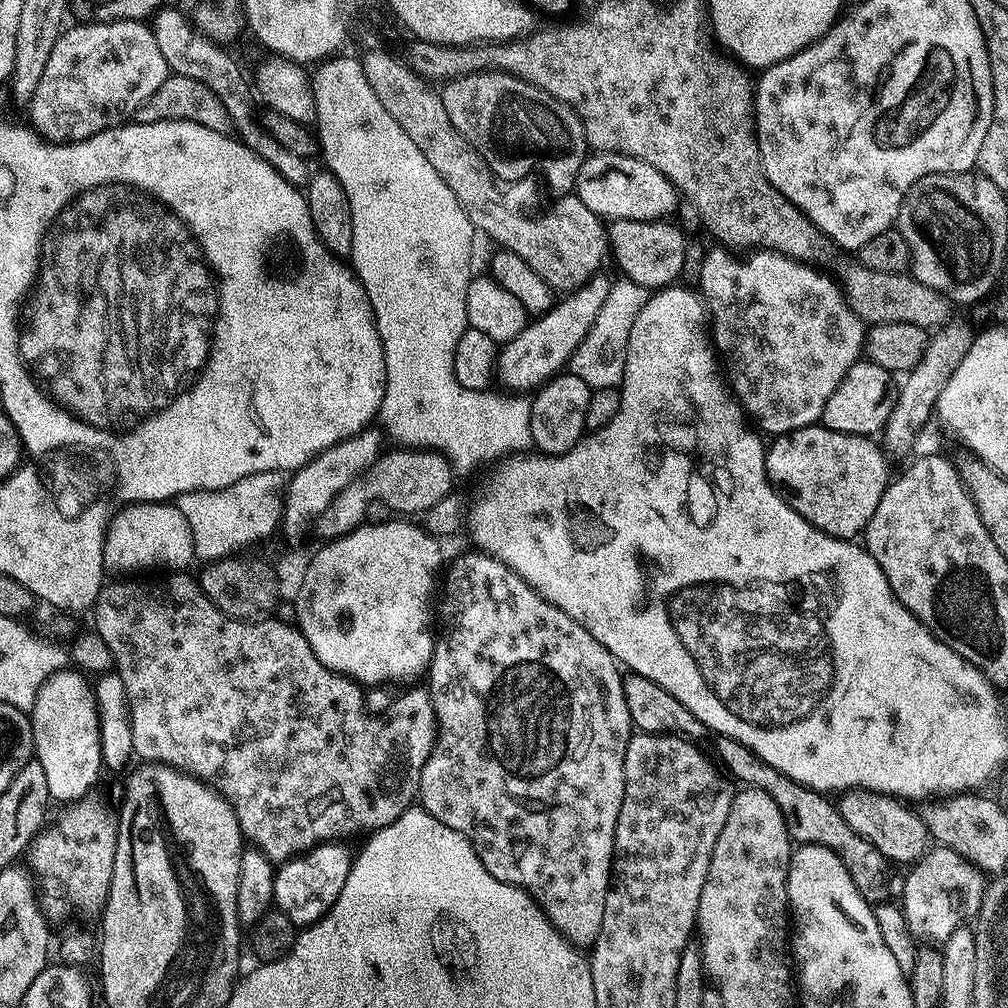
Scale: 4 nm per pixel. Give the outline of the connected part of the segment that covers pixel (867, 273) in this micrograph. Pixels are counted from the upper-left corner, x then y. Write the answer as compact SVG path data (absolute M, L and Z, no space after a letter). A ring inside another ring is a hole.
M853 262L844 268L842 291L848 305L858 314L865 325L889 324L890 322L906 322L910 326L918 326L925 330L936 330L949 323L949 300L942 294L930 290L930 286L922 286L910 274L899 272L875 272L866 265Z

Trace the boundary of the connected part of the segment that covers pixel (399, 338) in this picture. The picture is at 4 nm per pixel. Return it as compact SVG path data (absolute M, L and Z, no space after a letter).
M336 54L323 61L315 69L315 71L317 70L316 76L314 72L311 77L314 102L316 103L314 128L318 133L320 152L322 157L324 156L325 162L328 163L325 164L327 171L334 173L342 182L342 188L346 190L346 194L350 198L350 210L354 222L354 242L352 243L350 264L368 292L372 312L376 316L376 329L384 343L386 390L382 398L378 420L379 423L384 423L389 438L400 443L397 445L401 449L439 452L441 456L448 459L448 463L452 465L453 473L472 472L479 464L484 464L487 460L496 462L503 457L518 454L533 447L532 435L530 434L532 406L527 399L523 400L520 397L523 395L520 394L503 396L502 393L496 392L497 390L487 392L466 390L466 386L462 386L462 382L458 382L454 372L452 336L444 336L444 332L452 332L452 328L460 328L460 324L468 324L466 298L467 288L474 277L474 271L472 271L472 239L478 236L477 229L473 228L470 218L466 218L466 210L462 210L458 198L454 198L454 190L450 190L450 186L446 186L446 182L442 182L442 178L438 178L438 170L434 170L434 166L430 166L430 162L426 162L422 150L418 150L418 146L414 146L410 134L406 134L406 130L402 130L402 126L398 126L398 122L394 122L394 118L390 118L390 110L386 110L386 106L382 106L382 102L378 102L378 94L374 94L374 90L370 90L370 86L366 82L363 63L357 57L355 60L352 56L344 55Z

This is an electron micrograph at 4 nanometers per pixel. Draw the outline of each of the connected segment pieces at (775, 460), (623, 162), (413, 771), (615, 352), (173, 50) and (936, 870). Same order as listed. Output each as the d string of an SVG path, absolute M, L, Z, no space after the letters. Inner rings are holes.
M823 426L799 428L797 432L775 437L771 442L773 444L767 445L764 461L768 481L776 492L818 530L840 540L855 541L868 527L870 518L874 518L874 510L878 510L878 502L890 483L885 449L875 439L842 434ZM828 444L840 444L840 468L832 461L832 448Z
M618 152L592 154L585 159L576 175L574 195L590 210L605 221L647 220L660 222L676 208L678 193L676 187L654 166L636 159L622 156Z
M172 574L167 578L121 580L124 580L121 584L108 582L101 588L94 605L94 632L110 648L115 664L114 672L120 676L125 686L129 726L133 732L133 753L137 757L140 755L141 761L163 764L204 781L218 796L227 800L228 805L236 812L245 841L251 847L257 848L267 860L285 862L303 857L319 849L322 844L344 842L347 841L347 836L356 836L359 832L377 832L380 828L390 826L390 822L397 820L407 808L417 803L422 766L426 766L432 747L436 745L434 706L423 687L414 686L405 696L397 695L384 715L369 715L364 708L365 689L347 676L331 672L316 657L314 650L310 650L310 642L306 642L299 627L279 618L269 618L256 623L234 620L226 615L188 574Z
M620 278L616 285L613 283L606 294L606 302L602 302L602 310L598 310L598 318L594 318L594 326L590 326L586 338L582 338L578 350L574 350L569 358L567 371L582 378L582 382L586 382L593 390L620 388L624 383L624 370L628 362L628 343L636 319L642 314L649 295L649 289L633 280Z
M173 6L161 9L156 13L154 23L151 25L154 42L158 42L158 50L162 50L162 58L166 58L169 69L175 75L194 78L197 82L202 82L202 86L210 86L210 90L214 90L214 94L222 98L222 104L226 106L226 112L231 116L233 127L245 146L254 150L259 157L269 162L270 166L274 166L274 170L278 170L278 174L282 174L286 182L297 186L307 185L310 175L309 161L303 156L290 154L286 146L278 142L266 126L257 120L257 116L255 120L254 92L249 77L247 80L237 60L232 56L227 56L220 49L223 47L219 43L198 35L193 21L189 17L188 21L178 8Z
M943 846L933 847L911 865L909 872L912 873L904 880L902 911L913 937L924 942L943 942L979 912L986 876L962 854Z

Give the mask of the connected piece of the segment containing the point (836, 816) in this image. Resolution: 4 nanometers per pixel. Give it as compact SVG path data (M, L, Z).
M716 736L714 742L717 752L722 756L721 763L724 762L728 766L727 771L733 781L741 780L739 782L741 785L766 790L766 794L770 794L770 798L778 802L778 810L782 810L782 818L797 845L817 844L834 850L834 854L842 858L842 866L850 870L850 878L854 878L854 886L858 886L858 894L862 894L862 898L866 898L869 904L875 906L889 899L888 880L884 877L884 867L886 867L884 855L865 836L856 832L851 819L847 815L843 816L828 801L831 799L825 793L802 786L794 782L794 778L774 770L774 766L762 762L762 758L754 754L754 750L742 746L742 742L734 738Z

